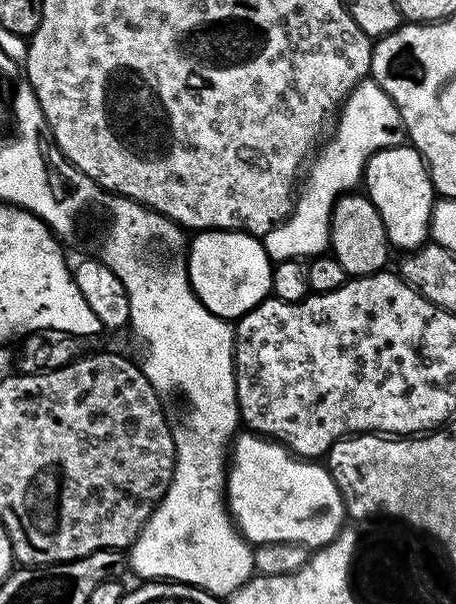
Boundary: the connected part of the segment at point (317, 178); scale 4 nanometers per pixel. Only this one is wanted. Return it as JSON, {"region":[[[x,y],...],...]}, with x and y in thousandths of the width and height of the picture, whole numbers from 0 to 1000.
{"region":[[[803,129],[781,139],[765,151],[765,159],[743,180],[743,190],[735,199],[735,210],[726,224],[695,245],[682,270],[675,273],[678,293],[669,306],[658,311],[647,325],[643,351],[621,371],[605,371],[583,391],[577,402],[592,430],[614,434],[623,430],[654,430],[706,422],[721,411],[721,363],[730,353],[735,334],[746,325],[754,325],[781,313],[794,303],[800,290],[800,276],[822,255],[842,245],[864,245],[890,237],[888,204],[866,175],[866,169],[833,146],[814,129]]]}

